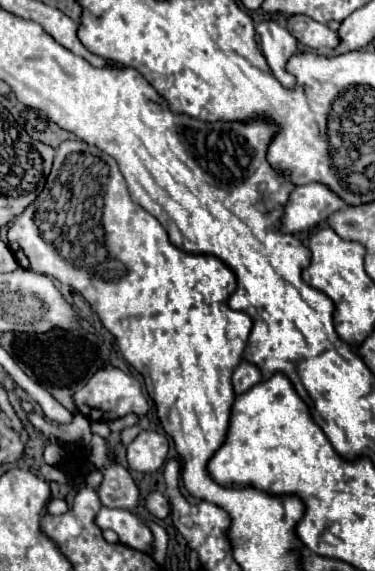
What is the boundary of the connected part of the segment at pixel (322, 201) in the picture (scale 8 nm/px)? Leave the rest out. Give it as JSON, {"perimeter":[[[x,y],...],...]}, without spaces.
{"perimeter":[[[324,183],[298,185],[290,193],[284,213],[284,231],[296,233],[326,221],[330,213],[346,207],[346,201]]]}

